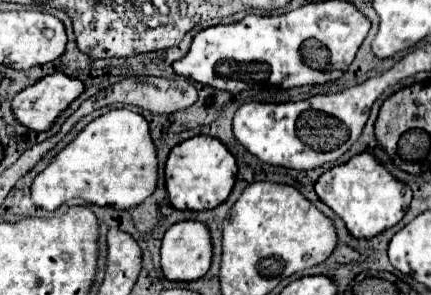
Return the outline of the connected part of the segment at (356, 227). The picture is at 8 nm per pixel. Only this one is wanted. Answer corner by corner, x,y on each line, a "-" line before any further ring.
361,152
353,156
349,162
335,166
323,172
315,184
315,192
337,216
341,216
347,224
347,230
355,238
371,238
379,232
395,226
405,216
405,208
409,208
413,190
397,180
373,154

